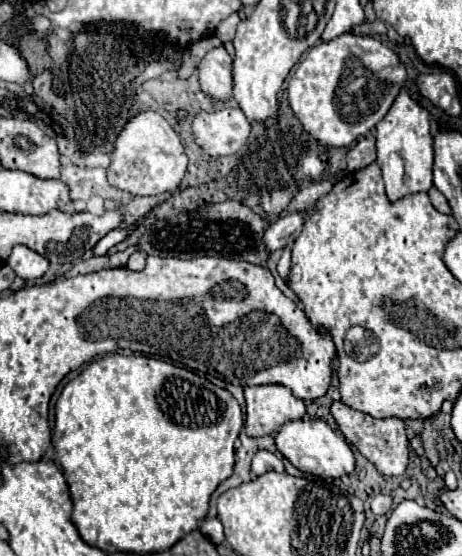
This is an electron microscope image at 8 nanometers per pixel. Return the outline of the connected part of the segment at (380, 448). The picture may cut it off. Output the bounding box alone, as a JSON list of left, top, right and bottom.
[330,402,408,476]

